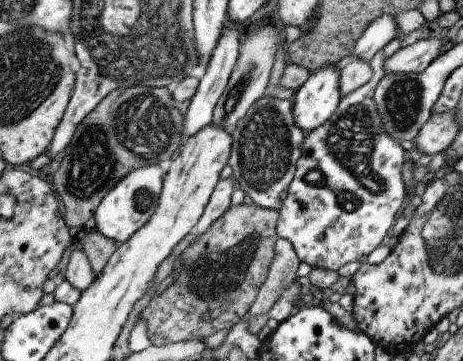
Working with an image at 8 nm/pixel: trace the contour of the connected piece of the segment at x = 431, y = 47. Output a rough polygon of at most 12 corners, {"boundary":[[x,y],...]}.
{"boundary":[[428,38],[402,47],[385,61],[390,73],[419,73],[441,55]]}

